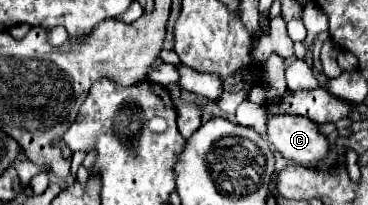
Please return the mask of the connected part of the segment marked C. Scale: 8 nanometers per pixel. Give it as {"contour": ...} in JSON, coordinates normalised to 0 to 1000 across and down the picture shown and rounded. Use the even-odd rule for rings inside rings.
{"contour":[[[821,561],[734,571],[723,620],[734,698],[766,746],[772,776],[804,805],[864,795],[897,737],[886,659],[870,649],[848,580],[826,580]]]}

